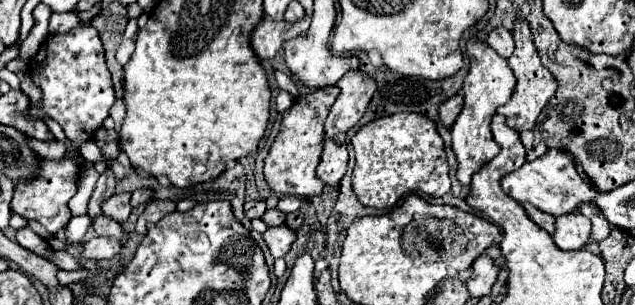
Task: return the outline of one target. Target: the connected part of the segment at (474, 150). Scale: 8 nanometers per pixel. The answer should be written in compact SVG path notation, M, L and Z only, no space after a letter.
M469 41L467 43L467 57L471 61L471 67L469 67L469 73L465 75L465 81L463 81L465 105L451 127L451 143L453 143L451 149L453 149L457 163L459 163L457 179L461 181L461 185L465 185L469 189L471 175L475 171L479 171L487 161L491 161L501 149L499 143L493 139L489 125L491 125L491 119L493 119L497 107L503 105L505 101L509 101L509 97L513 93L515 77L507 65L507 59L499 57L483 41Z

